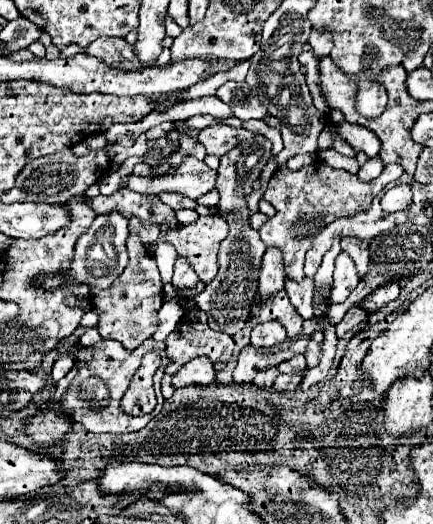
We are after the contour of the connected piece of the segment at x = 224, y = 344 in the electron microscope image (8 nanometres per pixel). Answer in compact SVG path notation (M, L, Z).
M187 311L177 329L165 339L167 345L167 375L175 375L187 361L195 357L209 357L213 363L225 363L233 355L233 339L225 333L213 331L207 323L199 323L193 311Z

